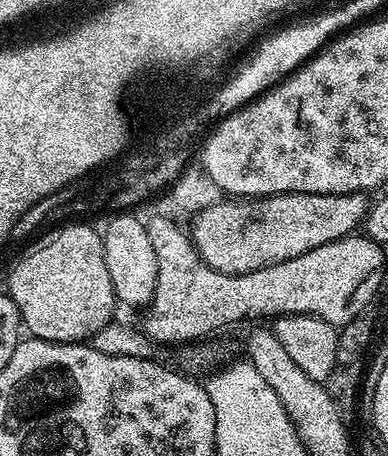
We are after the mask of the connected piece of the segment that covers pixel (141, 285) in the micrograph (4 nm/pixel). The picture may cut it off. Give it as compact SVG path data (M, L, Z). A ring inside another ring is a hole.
M120 212L115 216L109 217L112 218L108 222L108 227L103 227L102 237L104 239L104 251L106 252L106 269L110 272L110 284L114 288L116 293L116 301L121 307L124 306L140 306L139 308L147 307L148 301L154 296L154 288L158 284L158 256L154 256L154 244L150 244L150 236L148 235L147 225L143 221L139 222L135 218L135 213L132 212Z

